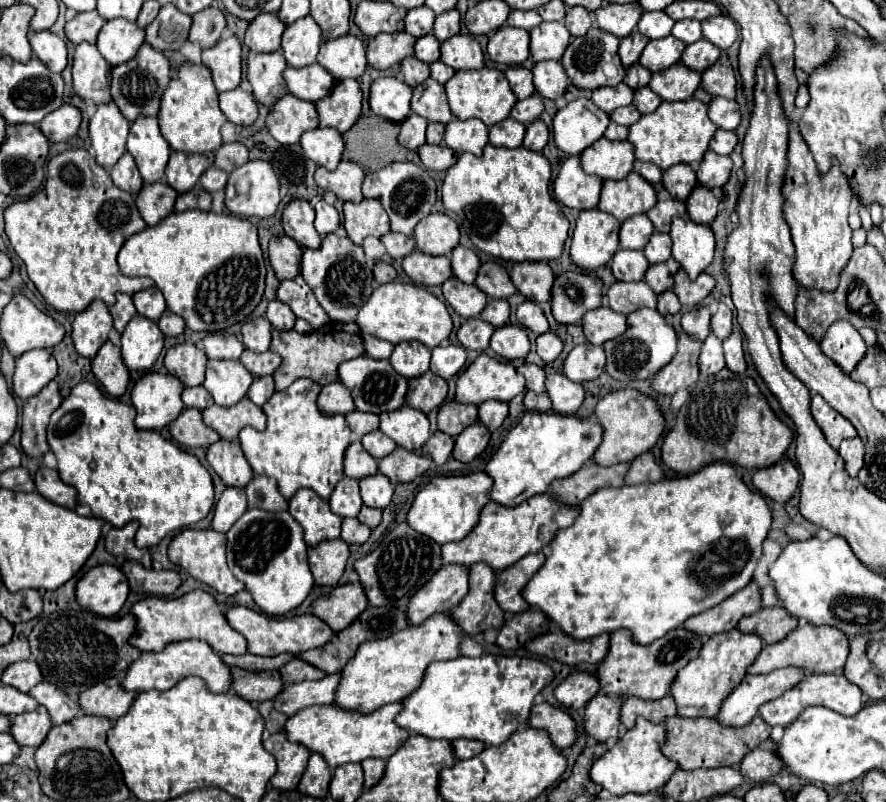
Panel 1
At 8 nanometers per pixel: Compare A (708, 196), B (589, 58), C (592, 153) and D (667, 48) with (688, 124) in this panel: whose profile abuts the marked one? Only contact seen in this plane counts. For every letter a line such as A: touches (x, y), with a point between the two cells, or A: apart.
A: apart
B: apart
C: touches (633, 148)
D: apart

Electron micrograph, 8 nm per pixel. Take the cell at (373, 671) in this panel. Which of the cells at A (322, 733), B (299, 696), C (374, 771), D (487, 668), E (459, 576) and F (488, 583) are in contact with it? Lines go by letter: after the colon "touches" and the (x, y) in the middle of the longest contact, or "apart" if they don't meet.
A: touches (363, 713)
B: touches (336, 687)
C: apart
D: touches (423, 675)
E: touches (427, 618)
F: touches (455, 623)

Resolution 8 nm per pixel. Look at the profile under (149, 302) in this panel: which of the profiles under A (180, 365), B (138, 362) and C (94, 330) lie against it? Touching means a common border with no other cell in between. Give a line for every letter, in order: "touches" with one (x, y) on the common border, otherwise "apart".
A: apart
B: touches (147, 317)
C: apart

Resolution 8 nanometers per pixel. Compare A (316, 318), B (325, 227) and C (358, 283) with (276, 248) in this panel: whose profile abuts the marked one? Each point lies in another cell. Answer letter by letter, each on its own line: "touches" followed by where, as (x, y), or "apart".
A: touches (291, 278)
B: apart
C: touches (300, 261)

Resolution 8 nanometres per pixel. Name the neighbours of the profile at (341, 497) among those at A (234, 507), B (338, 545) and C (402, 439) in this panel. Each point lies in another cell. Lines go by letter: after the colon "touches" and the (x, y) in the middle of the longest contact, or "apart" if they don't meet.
A: apart
B: apart
C: apart

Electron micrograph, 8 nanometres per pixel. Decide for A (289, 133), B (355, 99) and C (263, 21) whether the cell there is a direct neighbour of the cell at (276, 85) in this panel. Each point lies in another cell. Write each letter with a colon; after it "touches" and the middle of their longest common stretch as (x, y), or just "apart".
A: touches (278, 99)
B: apart
C: touches (265, 52)

